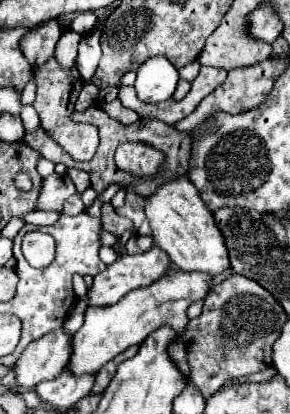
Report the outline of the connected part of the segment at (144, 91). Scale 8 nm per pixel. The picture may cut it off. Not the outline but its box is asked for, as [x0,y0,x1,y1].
[134,57,176,103]

